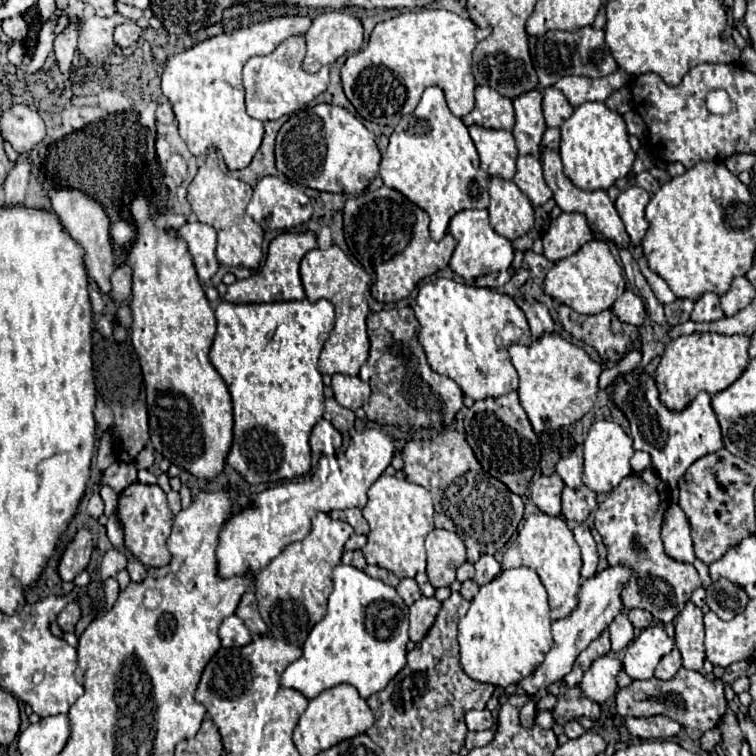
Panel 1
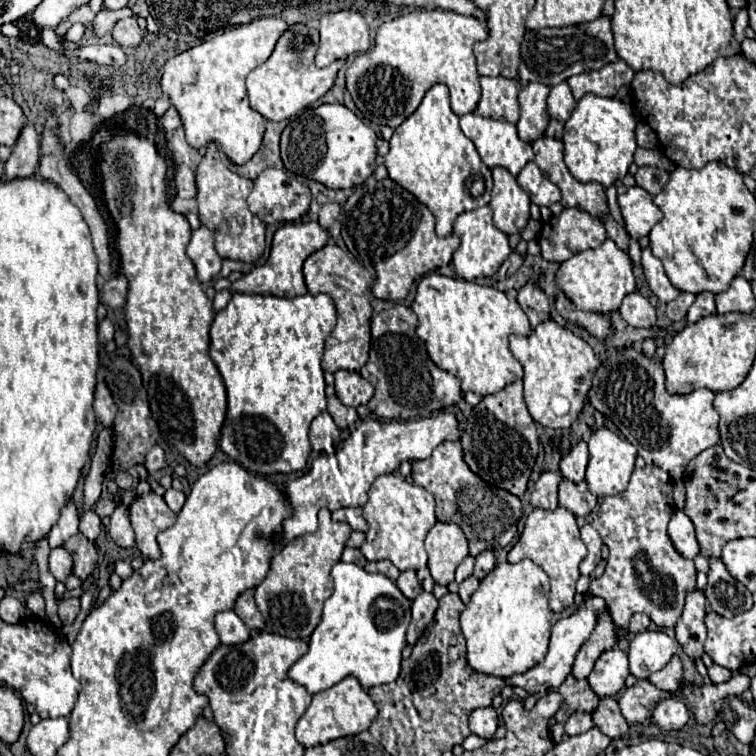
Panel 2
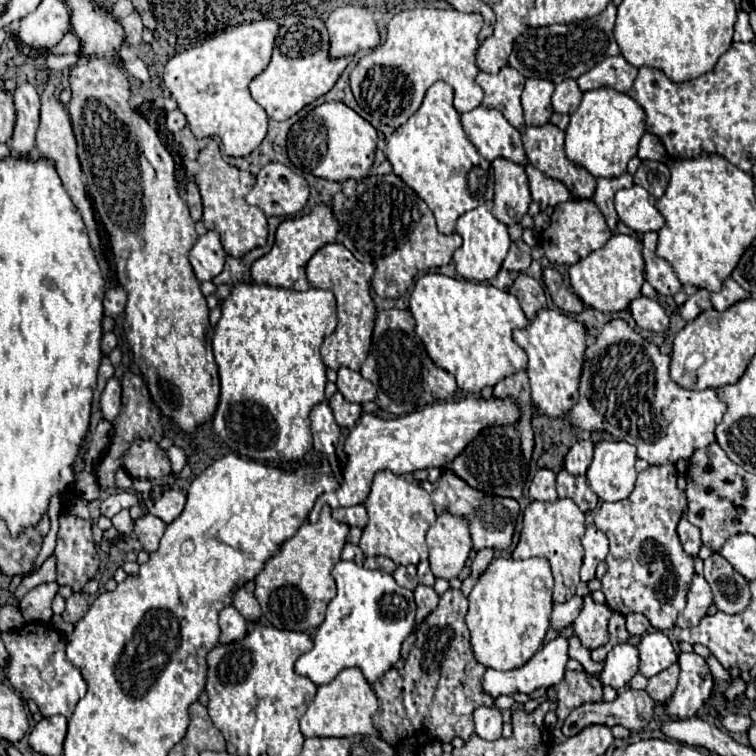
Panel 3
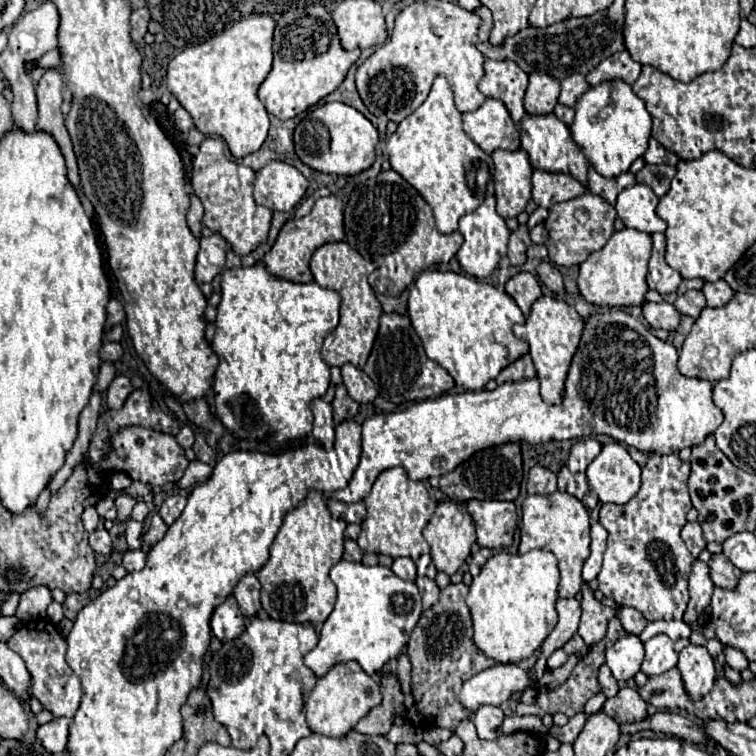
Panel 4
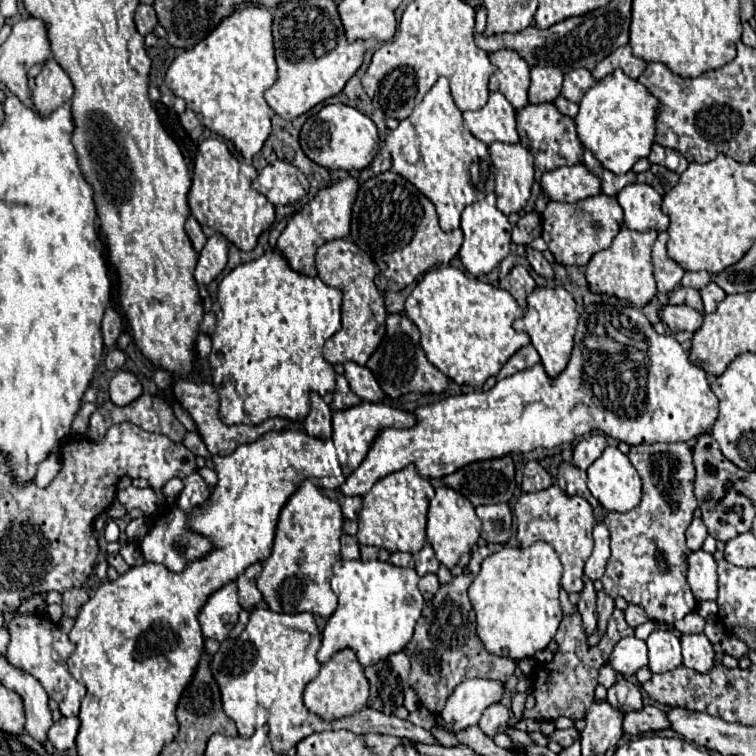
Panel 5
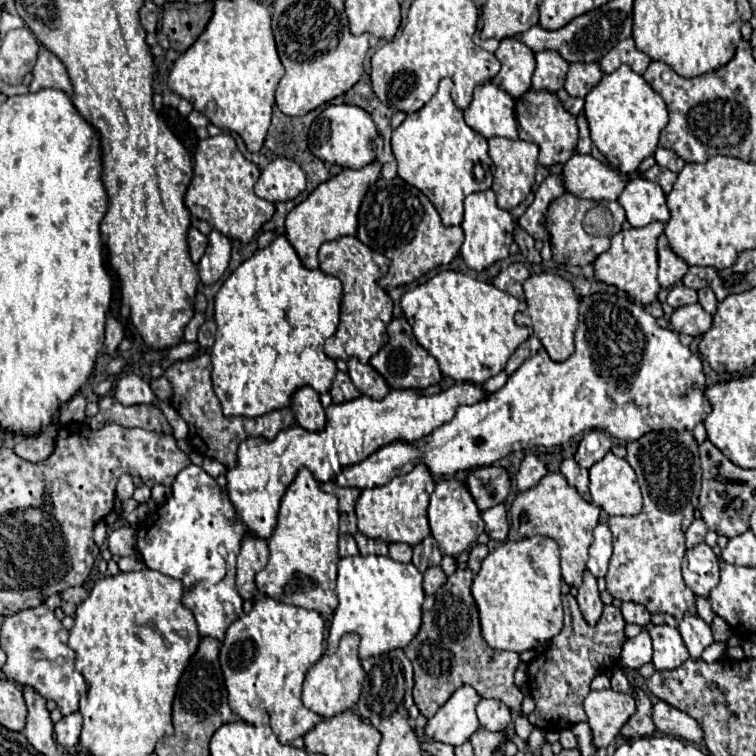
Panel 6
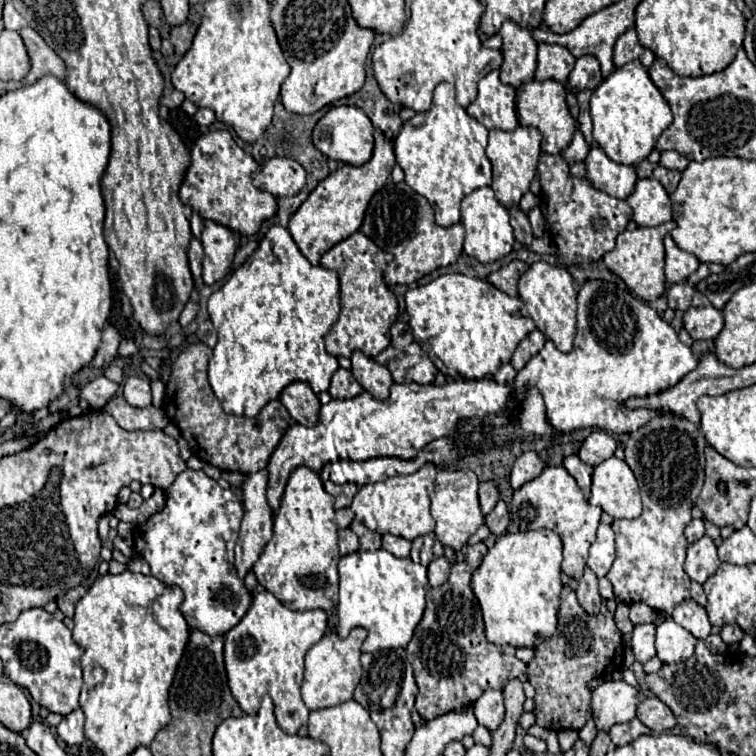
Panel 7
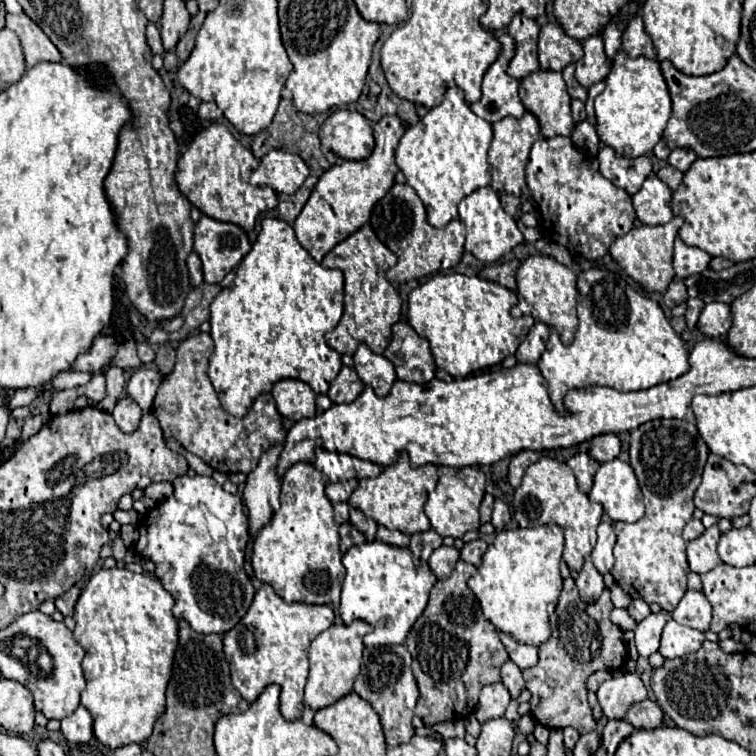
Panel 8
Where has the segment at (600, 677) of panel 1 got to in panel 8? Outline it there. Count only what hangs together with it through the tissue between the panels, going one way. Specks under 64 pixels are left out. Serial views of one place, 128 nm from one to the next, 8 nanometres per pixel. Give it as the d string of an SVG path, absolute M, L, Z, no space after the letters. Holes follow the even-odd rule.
M662 610L660 614L650 614L642 622L638 622L634 632L636 632L636 648L638 648L640 656L648 658L650 654L658 652L660 634L662 634L662 628L668 620L670 620L670 612Z

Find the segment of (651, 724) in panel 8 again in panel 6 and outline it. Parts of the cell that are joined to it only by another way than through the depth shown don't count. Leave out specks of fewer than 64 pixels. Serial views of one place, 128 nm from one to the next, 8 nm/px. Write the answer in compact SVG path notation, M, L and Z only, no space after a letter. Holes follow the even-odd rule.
M658 702L658 704L654 704L652 718L654 718L654 724L660 732L702 744L702 736L704 736L702 726L686 712L678 710L666 702Z

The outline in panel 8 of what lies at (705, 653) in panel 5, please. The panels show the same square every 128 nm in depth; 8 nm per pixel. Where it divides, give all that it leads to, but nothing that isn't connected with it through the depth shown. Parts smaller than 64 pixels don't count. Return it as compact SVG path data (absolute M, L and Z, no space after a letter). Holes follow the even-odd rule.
M688 590L680 604L672 610L672 618L678 624L684 624L688 628L706 632L712 620L712 606L708 604L706 596L696 590Z

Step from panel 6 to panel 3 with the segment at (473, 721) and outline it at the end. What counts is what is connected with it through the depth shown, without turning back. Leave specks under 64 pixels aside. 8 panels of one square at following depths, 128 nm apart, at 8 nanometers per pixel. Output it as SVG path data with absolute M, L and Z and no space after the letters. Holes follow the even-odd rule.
M558 634L554 640L546 642L544 648L530 660L526 662L522 668L516 668L516 670L508 670L508 672L500 672L500 670L492 670L488 668L486 674L484 674L484 690L498 698L500 694L514 694L514 692L524 692L524 694L530 694L538 688L550 688L554 684L558 684L562 678L564 678L564 668L566 668L566 662L568 662L568 638L564 634Z

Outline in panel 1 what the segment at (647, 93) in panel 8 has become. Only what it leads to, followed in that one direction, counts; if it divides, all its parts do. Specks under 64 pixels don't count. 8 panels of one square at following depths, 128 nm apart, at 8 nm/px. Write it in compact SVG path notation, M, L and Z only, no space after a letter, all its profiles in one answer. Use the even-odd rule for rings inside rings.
M584 102L574 108L574 114L560 126L560 158L564 174L580 190L608 190L616 180L626 178L632 170L635 153L628 144L626 124L620 114L606 108L604 102Z

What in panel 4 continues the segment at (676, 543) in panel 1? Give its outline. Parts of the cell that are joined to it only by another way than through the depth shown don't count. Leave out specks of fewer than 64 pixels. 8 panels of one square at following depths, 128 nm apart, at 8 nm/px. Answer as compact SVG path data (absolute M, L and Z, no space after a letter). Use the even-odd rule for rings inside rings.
M686 522L686 526L682 528L682 540L686 542L686 546L692 552L692 556L698 556L706 548L706 540L702 536L702 528L696 522Z

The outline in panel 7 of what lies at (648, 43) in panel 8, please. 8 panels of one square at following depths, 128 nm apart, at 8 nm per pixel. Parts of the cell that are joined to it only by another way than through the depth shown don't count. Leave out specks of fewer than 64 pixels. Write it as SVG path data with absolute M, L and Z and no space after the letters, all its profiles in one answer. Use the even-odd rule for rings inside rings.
M628 28L628 32L624 32L624 36L620 36L614 44L614 66L620 68L632 60L640 60L642 66L650 66L654 62L654 54L640 46L638 42L638 34L634 28Z

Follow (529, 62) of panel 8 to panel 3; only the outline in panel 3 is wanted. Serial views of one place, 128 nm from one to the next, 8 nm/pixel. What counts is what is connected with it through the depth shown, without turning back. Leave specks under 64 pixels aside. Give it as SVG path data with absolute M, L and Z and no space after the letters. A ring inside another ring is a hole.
M504 66L498 74L480 72L476 82L484 90L482 106L500 110L504 114L504 118L514 128L524 130L524 116L522 116L522 106L520 106L520 94L522 94L526 78L520 76L520 72L516 72L514 68Z

